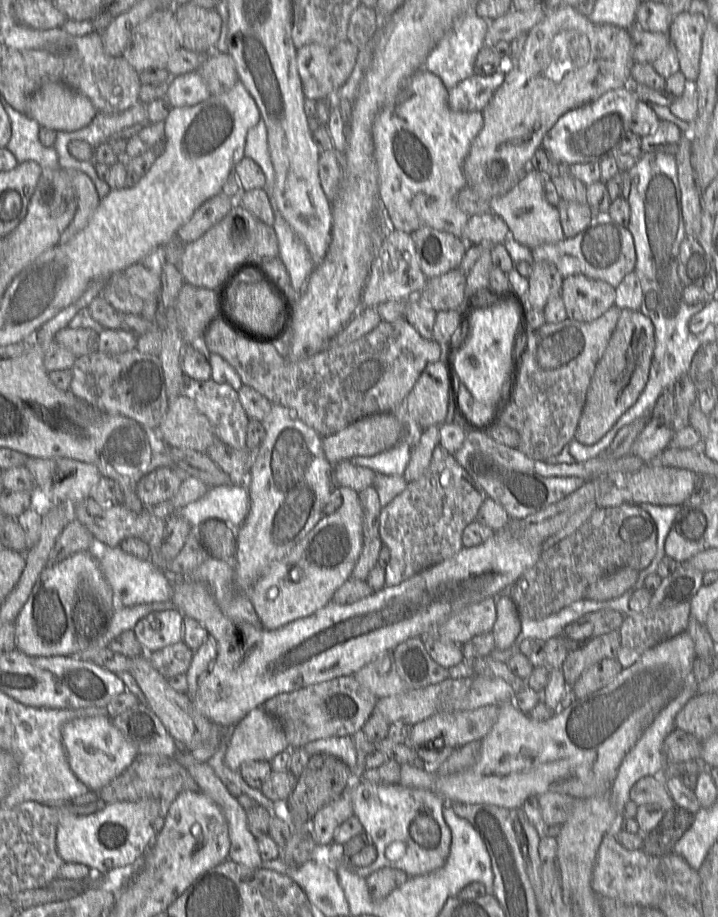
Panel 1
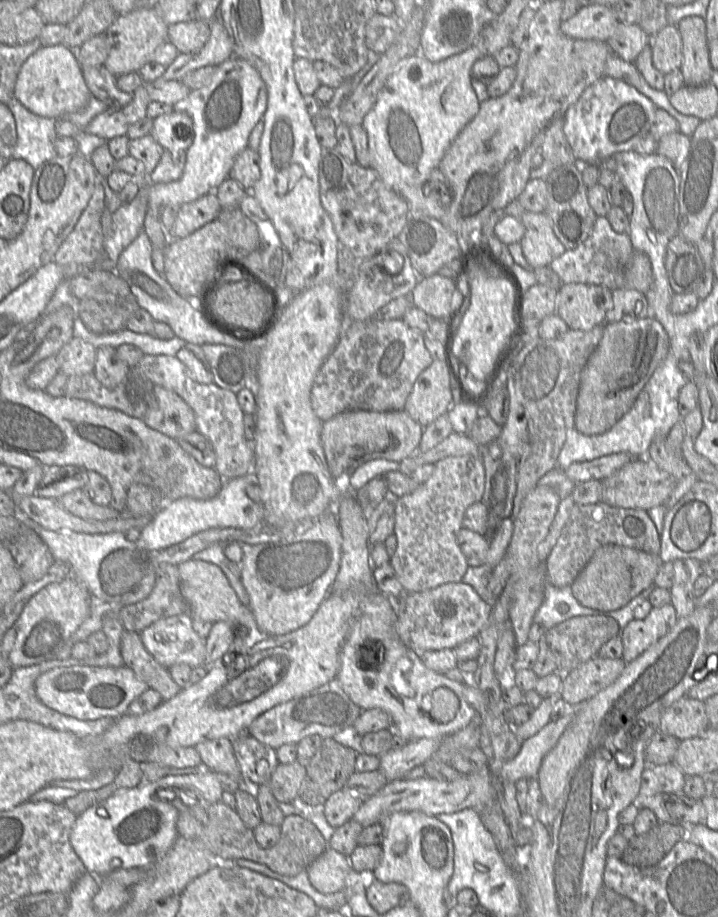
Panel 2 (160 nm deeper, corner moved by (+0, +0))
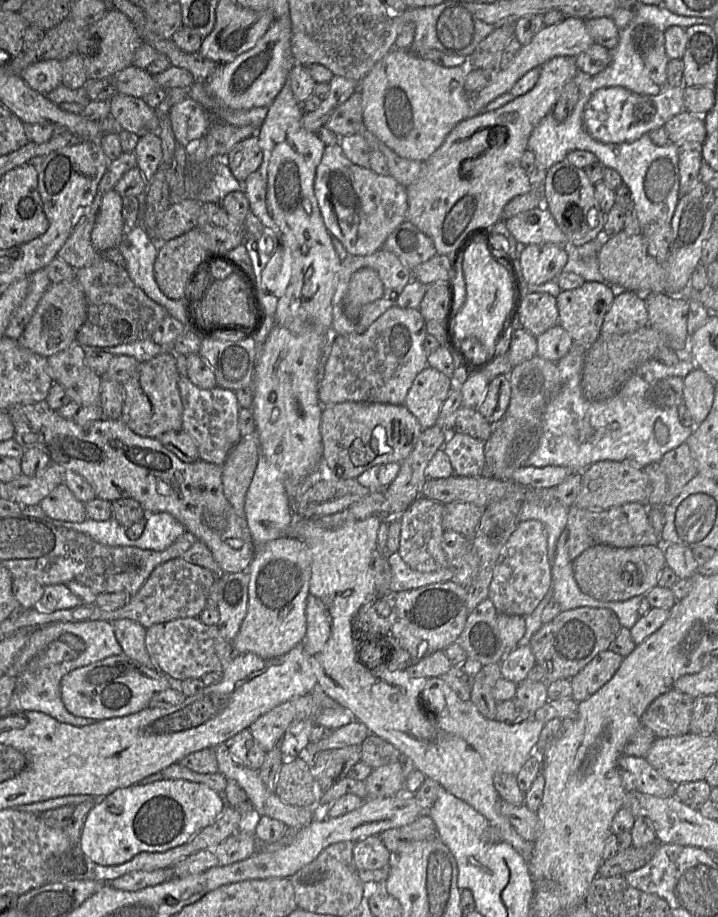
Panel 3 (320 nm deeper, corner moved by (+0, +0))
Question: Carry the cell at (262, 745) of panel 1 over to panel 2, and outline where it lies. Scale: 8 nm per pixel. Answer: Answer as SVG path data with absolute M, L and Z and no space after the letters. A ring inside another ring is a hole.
M211 769L190 775L166 775L137 787L119 789L80 814L70 833L70 843L87 872L106 875L118 869L147 868L173 846L178 837L179 811L158 798L165 788L189 789L210 803L222 801L221 783Z

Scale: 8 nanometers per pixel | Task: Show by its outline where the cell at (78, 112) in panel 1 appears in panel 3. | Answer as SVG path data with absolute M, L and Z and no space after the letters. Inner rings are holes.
M44 60L26 67L20 77L34 91L46 95L62 82L62 61Z

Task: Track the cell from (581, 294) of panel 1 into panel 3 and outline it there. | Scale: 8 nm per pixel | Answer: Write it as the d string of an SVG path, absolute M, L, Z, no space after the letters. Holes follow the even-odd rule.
M585 281L581 287L559 293L556 297L559 311L558 322L569 333L576 345L590 347L598 339L604 317L616 295L616 288L606 282L595 281Z

